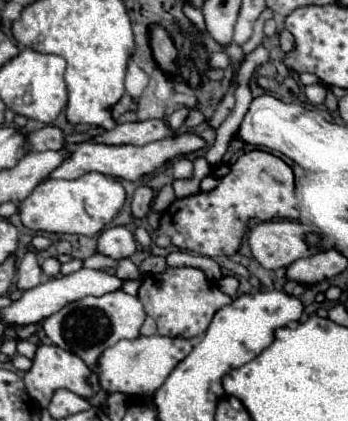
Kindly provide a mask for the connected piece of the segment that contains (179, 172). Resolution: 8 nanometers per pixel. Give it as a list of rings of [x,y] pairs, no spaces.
[[[181,157],[173,163],[173,175],[175,179],[189,179],[193,173],[193,161],[189,161],[187,157]]]

